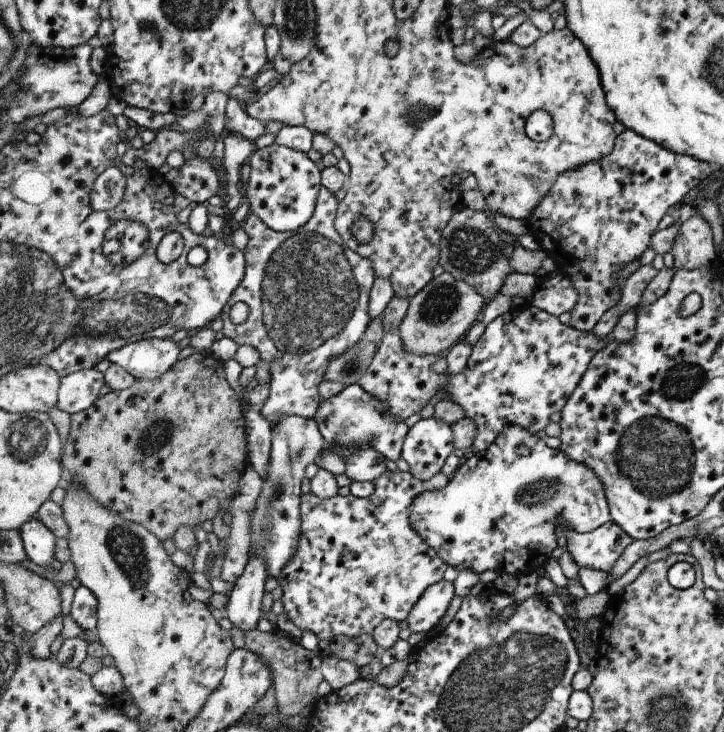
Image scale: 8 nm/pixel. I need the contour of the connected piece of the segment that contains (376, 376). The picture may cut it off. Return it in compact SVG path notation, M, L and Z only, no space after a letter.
M400 328L384 335L383 344L380 346L374 363L359 384L375 398L388 405L388 410L393 420L398 423L409 420L413 415L421 412L429 400L446 385L448 378L443 373L433 370L433 364L441 355L414 355L406 353L403 348Z

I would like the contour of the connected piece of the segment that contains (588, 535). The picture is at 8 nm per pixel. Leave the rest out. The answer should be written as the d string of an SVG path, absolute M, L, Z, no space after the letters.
M611 520L593 532L576 532L563 524L557 536L566 538L566 550L576 566L609 572L634 540Z

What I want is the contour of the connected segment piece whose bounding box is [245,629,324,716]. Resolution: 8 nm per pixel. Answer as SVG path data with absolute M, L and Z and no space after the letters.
M259 629L245 634L245 648L254 651L257 655L268 661L274 675L277 706L283 716L297 716L305 706L315 704L319 698L319 684L323 682L322 662L324 654L319 651L310 651L301 642L294 642L285 638L276 630L270 633L261 632Z

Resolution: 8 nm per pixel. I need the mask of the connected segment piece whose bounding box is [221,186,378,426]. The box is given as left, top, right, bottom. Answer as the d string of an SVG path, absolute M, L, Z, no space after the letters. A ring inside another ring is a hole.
M322 186L316 211L305 226L293 232L276 231L257 214L251 213L242 227L248 235L244 248L246 277L221 314L222 330L225 337L235 340L238 345L254 346L263 362L269 366L272 372L270 395L261 412L274 426L293 415L315 419L322 402L317 386L323 382L328 366L334 358L345 354L363 338L372 321L369 312L370 292L378 276L374 262L349 248L336 229L335 217L340 205L335 193ZM237 302L244 302L249 308L247 319L239 324L231 320L231 306Z

